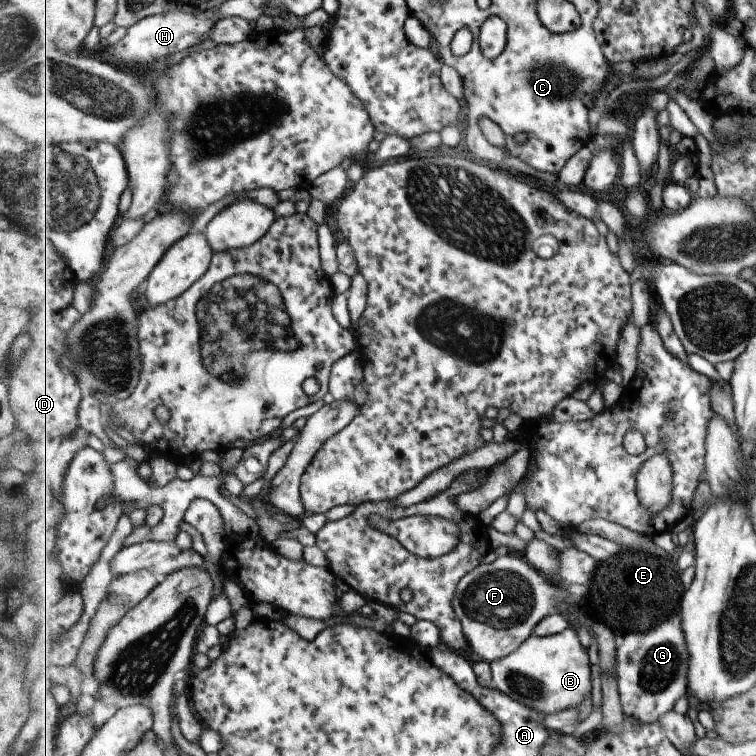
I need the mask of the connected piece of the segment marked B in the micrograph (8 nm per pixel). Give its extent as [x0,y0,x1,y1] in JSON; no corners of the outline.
[491,625,593,715]

